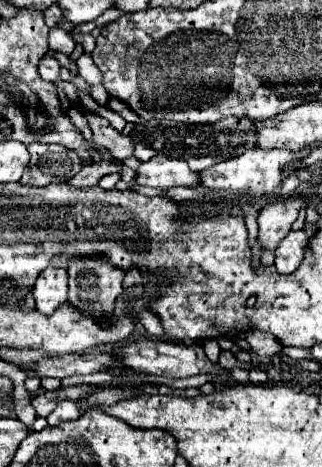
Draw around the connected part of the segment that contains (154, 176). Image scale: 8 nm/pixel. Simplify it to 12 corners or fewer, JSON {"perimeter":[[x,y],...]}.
{"perimeter":[[158,154],[140,164],[136,184],[160,190],[198,186],[184,160]]}

